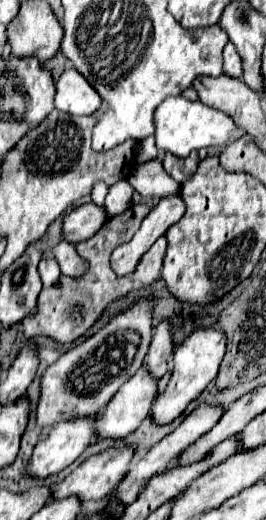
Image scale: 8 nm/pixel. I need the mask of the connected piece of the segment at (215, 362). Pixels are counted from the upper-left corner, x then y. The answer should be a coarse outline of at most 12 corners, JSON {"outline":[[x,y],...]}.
{"outline":[[195,328],[175,348],[175,368],[151,416],[175,420],[217,376],[227,336]]}

